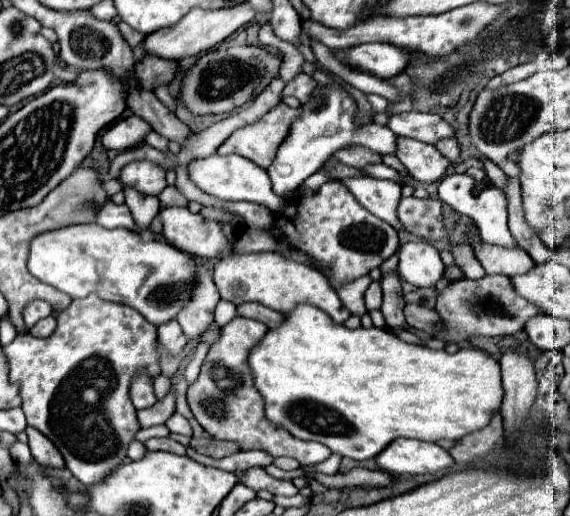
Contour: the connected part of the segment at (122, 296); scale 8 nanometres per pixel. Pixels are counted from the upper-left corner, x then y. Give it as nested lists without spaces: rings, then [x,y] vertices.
[[[79,223],[39,233],[29,243],[27,269],[33,277],[67,293],[71,299],[83,299],[95,293],[103,301],[121,303],[137,309],[153,325],[161,325],[175,319],[177,313],[185,307],[195,283],[195,261],[187,253],[171,247],[165,241],[147,241],[137,231],[103,229],[97,223]]]

